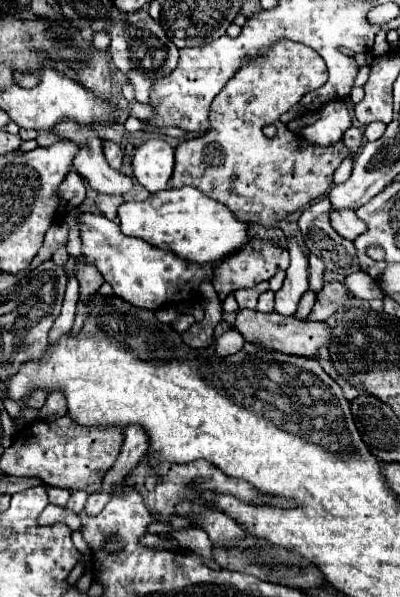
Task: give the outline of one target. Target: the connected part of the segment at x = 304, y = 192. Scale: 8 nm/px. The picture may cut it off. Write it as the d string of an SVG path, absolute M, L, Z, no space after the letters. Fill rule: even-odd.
M274 42L260 56L248 58L214 98L208 132L176 148L174 186L194 186L226 204L242 222L258 222L264 226L276 226L286 214L324 196L332 186L334 170L350 152L342 142L328 148L310 146L278 118L298 104L306 92L324 86L326 80L328 74L322 56L300 42ZM264 124L278 128L274 138L262 134Z

